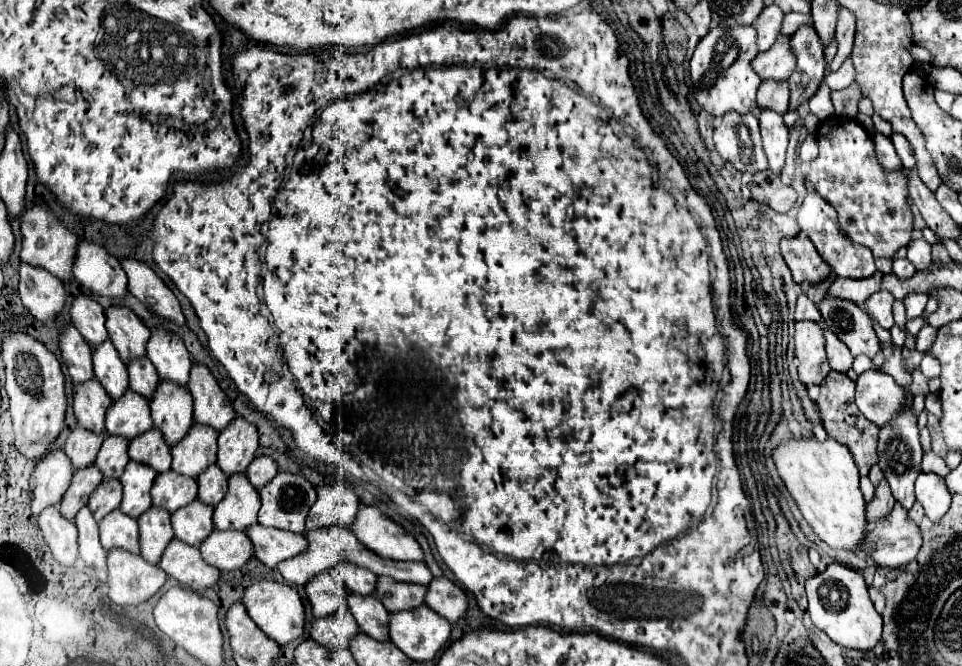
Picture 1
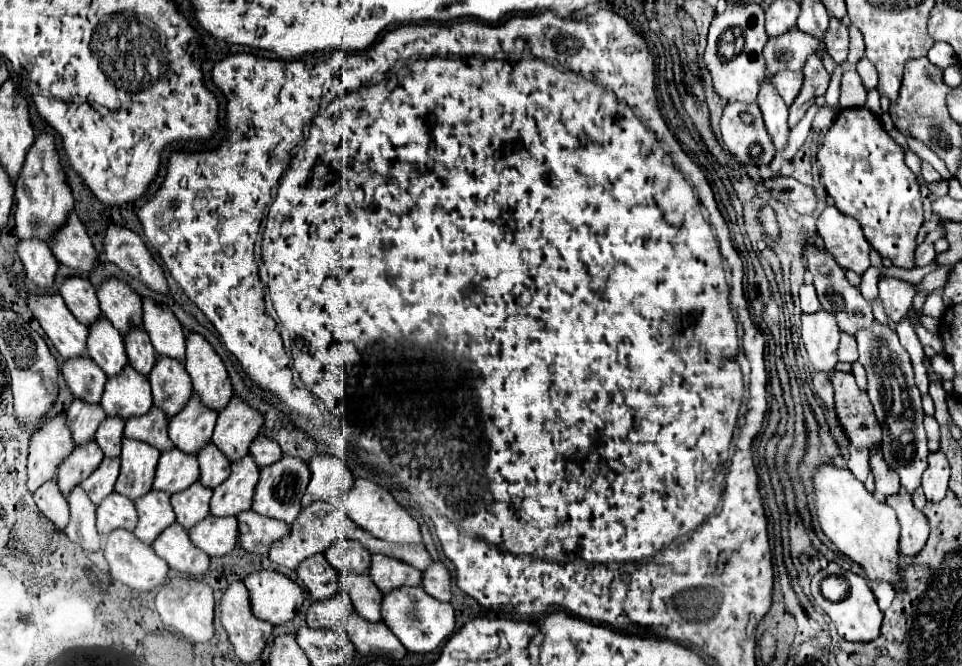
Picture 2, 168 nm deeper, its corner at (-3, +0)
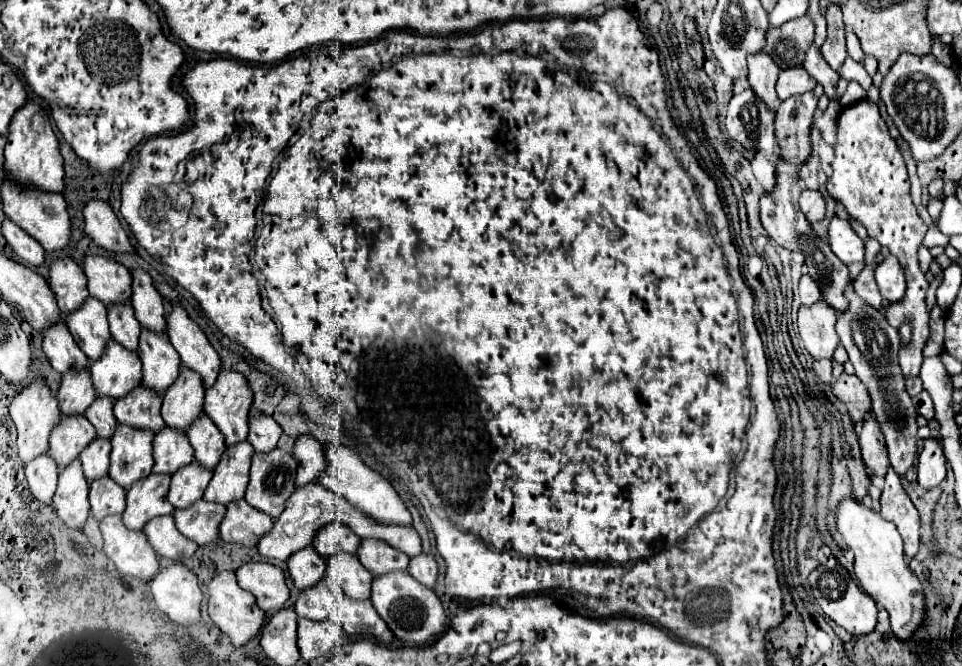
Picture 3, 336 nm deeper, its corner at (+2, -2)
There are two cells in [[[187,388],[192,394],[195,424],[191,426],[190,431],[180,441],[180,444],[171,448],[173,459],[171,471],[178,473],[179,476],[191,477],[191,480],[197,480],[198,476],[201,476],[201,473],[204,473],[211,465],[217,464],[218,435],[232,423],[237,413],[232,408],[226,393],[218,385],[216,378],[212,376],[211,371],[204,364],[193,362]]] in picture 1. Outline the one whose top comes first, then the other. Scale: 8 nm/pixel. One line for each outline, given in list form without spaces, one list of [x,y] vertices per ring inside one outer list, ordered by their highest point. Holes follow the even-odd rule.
[[[193,362],[187,388],[192,394],[195,424],[208,426],[220,434],[237,416],[226,393],[204,364]]]
[[[194,424],[179,445],[171,448],[171,471],[197,480],[218,460],[218,433],[205,425]]]

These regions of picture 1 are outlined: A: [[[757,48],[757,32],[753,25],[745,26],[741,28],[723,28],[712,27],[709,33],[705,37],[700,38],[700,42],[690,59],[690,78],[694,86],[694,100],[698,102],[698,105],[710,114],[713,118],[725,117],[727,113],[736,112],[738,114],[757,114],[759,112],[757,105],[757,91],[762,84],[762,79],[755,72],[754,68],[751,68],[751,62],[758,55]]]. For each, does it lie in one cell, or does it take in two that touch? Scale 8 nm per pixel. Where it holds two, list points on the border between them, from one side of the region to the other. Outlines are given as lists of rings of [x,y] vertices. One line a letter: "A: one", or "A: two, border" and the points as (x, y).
A: one

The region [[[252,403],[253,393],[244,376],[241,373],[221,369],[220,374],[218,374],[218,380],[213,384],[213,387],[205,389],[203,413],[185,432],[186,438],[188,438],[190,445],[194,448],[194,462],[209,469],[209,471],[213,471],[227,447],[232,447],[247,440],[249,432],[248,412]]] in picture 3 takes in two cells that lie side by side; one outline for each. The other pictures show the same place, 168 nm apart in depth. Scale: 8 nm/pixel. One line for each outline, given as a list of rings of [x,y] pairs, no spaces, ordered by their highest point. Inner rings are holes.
[[[221,369],[218,380],[213,387],[205,389],[203,412],[216,424],[216,428],[224,436],[227,447],[242,443],[247,440],[249,432],[250,406],[253,403],[253,393],[241,373]]]
[[[203,412],[185,434],[194,448],[194,462],[213,471],[227,448],[224,436],[216,428],[216,424]]]

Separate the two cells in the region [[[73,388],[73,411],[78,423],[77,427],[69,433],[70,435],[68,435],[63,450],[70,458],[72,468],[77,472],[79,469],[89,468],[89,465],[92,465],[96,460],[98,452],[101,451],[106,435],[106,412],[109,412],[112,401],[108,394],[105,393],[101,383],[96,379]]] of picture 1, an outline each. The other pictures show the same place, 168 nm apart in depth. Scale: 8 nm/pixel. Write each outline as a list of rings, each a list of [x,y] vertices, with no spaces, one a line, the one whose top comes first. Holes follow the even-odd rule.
[[[93,379],[73,388],[73,411],[78,420],[77,426],[99,436],[105,436],[106,412],[109,412],[112,401],[101,383]]]
[[[80,426],[75,427],[69,434],[63,450],[70,458],[72,468],[75,472],[89,468],[101,451],[105,436],[91,433]]]

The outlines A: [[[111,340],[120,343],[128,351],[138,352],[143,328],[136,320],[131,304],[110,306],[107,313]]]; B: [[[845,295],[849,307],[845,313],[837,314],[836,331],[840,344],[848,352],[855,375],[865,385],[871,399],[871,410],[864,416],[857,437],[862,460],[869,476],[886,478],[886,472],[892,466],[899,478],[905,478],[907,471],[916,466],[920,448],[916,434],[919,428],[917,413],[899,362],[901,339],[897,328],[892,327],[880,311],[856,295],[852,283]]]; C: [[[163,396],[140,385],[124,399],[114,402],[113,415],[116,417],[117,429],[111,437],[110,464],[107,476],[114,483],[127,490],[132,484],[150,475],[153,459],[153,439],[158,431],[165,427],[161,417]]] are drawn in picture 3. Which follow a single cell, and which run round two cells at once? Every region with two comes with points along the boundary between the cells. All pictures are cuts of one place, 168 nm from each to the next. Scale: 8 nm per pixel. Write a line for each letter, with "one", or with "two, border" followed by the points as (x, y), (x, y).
A: one
B: two, border (871, 409), (871, 413), (883, 435), (888, 461), (891, 465)
C: two, border (117, 424), (148, 429), (155, 433)

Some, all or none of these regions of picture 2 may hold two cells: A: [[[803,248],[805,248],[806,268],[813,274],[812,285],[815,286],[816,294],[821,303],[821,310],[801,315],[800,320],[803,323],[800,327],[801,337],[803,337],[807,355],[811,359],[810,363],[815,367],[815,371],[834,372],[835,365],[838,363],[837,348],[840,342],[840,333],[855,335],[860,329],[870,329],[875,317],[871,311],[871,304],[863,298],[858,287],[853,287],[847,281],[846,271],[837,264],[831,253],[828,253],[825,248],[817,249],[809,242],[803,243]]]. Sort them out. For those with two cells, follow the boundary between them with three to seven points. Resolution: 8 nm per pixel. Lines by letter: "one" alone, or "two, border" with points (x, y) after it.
A: two, border (821, 308), (824, 308), (835, 317), (837, 326), (842, 331)

